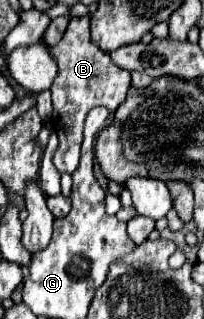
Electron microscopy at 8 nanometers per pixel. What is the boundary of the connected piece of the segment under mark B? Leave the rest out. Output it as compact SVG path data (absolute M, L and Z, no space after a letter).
M87 16L73 18L63 38L49 50L59 68L57 78L49 88L53 96L51 124L59 136L59 148L53 156L53 164L59 174L73 172L79 164L81 142L83 142L83 122L89 110L95 106L105 106L109 112L115 112L125 102L125 96L131 84L131 74L117 68L109 60L109 54L97 48L97 44L93 44L89 26L91 26L91 18Z

